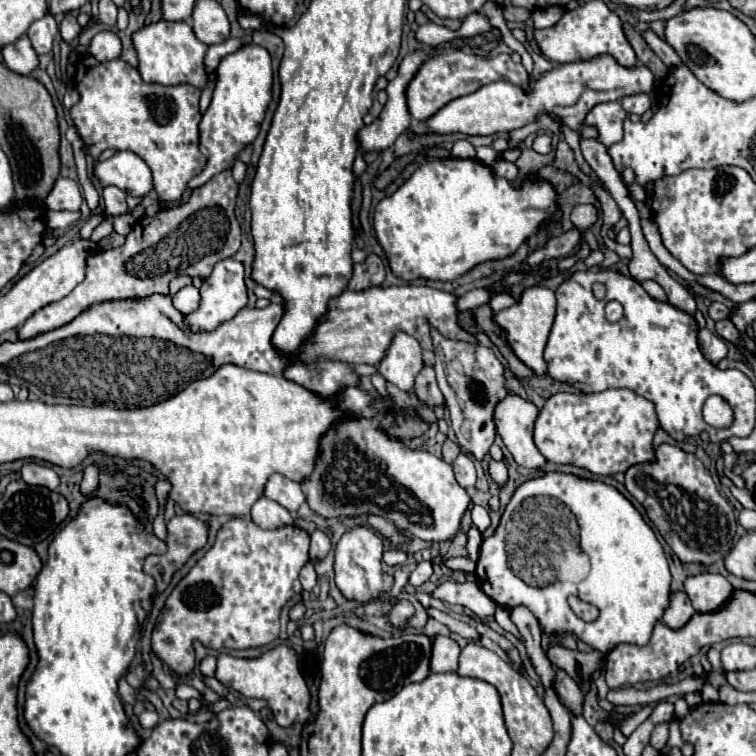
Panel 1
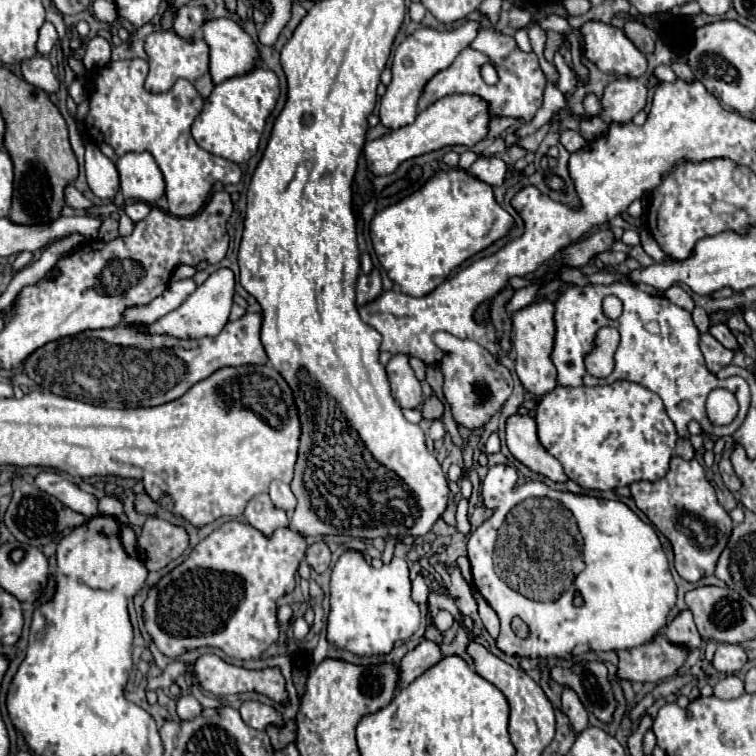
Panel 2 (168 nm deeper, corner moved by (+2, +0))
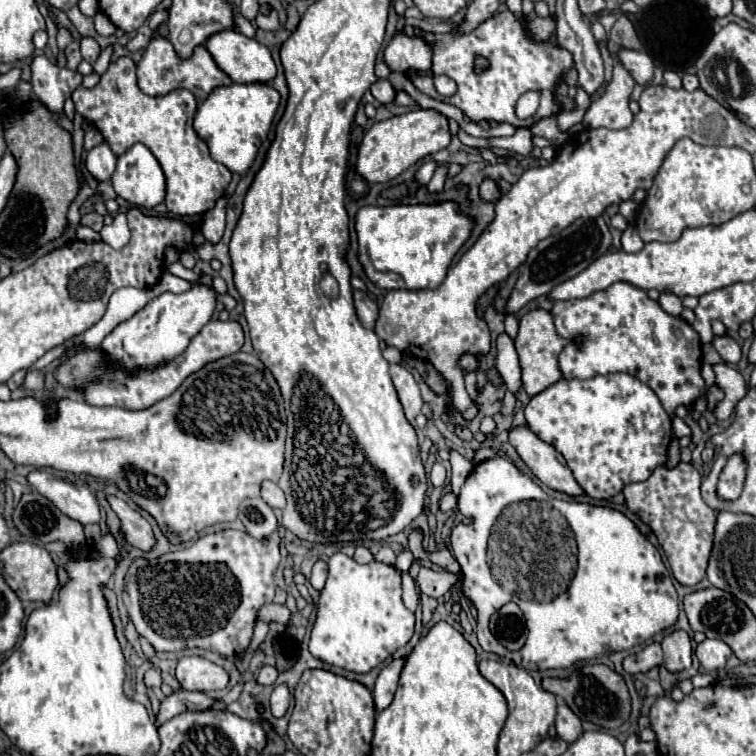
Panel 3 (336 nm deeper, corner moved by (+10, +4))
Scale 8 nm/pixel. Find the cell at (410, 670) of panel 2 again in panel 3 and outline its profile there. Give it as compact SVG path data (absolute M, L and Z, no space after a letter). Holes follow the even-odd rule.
M399 657L399 659L393 659L391 663L387 663L383 667L383 671L379 673L377 683L373 687L373 699L375 699L377 711L383 711L393 701L393 693L397 689L397 679L401 675L403 665L405 665L405 657Z

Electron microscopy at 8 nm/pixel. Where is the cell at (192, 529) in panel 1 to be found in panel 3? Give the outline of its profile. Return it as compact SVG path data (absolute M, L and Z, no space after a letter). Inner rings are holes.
M107 497L111 509L119 515L121 519L121 531L127 539L127 543L131 547L137 547L141 551L151 551L155 547L155 535L153 535L153 529L151 525L137 513L133 511L123 499L117 499L117 497Z

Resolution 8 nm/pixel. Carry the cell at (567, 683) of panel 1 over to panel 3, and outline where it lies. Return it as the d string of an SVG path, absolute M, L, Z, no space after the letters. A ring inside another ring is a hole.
M561 703L561 705L557 707L555 727L557 727L557 735L559 735L561 739L565 739L567 743L575 741L575 739L583 733L583 729L581 729L581 721L577 719L577 715L575 715L565 703Z

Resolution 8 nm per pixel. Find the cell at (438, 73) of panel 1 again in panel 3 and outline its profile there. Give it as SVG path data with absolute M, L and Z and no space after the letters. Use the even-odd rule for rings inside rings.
M503 11L499 15L493 15L483 25L477 27L477 31L471 31L467 35L459 33L443 33L443 35L431 35L431 41L435 43L435 55L433 55L433 73L435 75L447 75L457 83L457 93L453 97L441 97L435 91L435 85L431 77L413 75L413 85L439 101L457 105L471 121L497 121L497 123L511 123L515 127L531 127L535 121L559 113L559 107L555 103L553 87L563 77L563 73L573 67L571 53L561 49L557 43L535 43L527 31L523 29L523 23L511 13ZM475 55L483 55L489 59L489 69L483 75L475 75L473 71L473 59ZM527 91L541 91L541 103L533 117L519 119L515 115L517 99Z

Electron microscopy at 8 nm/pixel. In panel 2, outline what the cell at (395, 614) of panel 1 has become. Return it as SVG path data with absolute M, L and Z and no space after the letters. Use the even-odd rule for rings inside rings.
M345 551L333 571L331 571L331 611L327 619L327 641L343 651L351 651L359 657L377 657L387 655L393 651L397 641L407 641L419 629L421 613L419 605L411 599L411 579L409 579L408 563L394 557L389 564L384 564L380 569L373 569L361 553Z

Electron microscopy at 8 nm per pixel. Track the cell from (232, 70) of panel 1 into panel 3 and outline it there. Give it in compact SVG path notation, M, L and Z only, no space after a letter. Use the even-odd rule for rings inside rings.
M231 83L229 87L217 87L211 91L211 95L199 105L193 119L193 127L199 139L207 143L209 153L215 161L223 163L229 171L243 175L249 171L261 141L267 137L277 107L279 107L279 93L269 83Z

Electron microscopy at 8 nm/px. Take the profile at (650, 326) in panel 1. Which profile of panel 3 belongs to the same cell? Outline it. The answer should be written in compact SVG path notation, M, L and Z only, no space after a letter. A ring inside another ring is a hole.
M613 283L613 287L607 287L605 291L597 291L597 295L589 295L589 299L569 299L569 303L553 303L551 315L555 321L555 329L563 339L579 341L581 345L567 343L559 355L559 369L563 373L563 379L591 379L595 375L607 375L607 373L629 373L649 385L655 395L659 397L661 405L665 407L665 413L673 419L675 409L679 405L693 405L697 399L707 397L707 409L713 411L717 403L725 397L721 387L713 383L711 387L705 385L701 377L701 341L695 329L683 319L669 315L663 311L659 301L649 299L645 291L637 291L637 287L629 287L629 283Z

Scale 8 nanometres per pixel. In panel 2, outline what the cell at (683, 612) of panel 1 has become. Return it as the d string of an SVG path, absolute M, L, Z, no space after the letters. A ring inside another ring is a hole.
M681 611L673 619L673 623L667 627L665 637L675 645L683 645L683 649L687 649L689 653L701 645L701 637L699 637L697 627L693 623L691 611Z

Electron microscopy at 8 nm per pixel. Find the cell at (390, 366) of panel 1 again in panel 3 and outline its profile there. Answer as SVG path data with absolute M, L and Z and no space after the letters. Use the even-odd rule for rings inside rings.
M397 363L391 365L391 379L393 379L393 385L397 389L399 401L405 409L405 417L413 423L421 411L421 405L423 405L419 385L413 379L413 375L403 365L397 365Z

